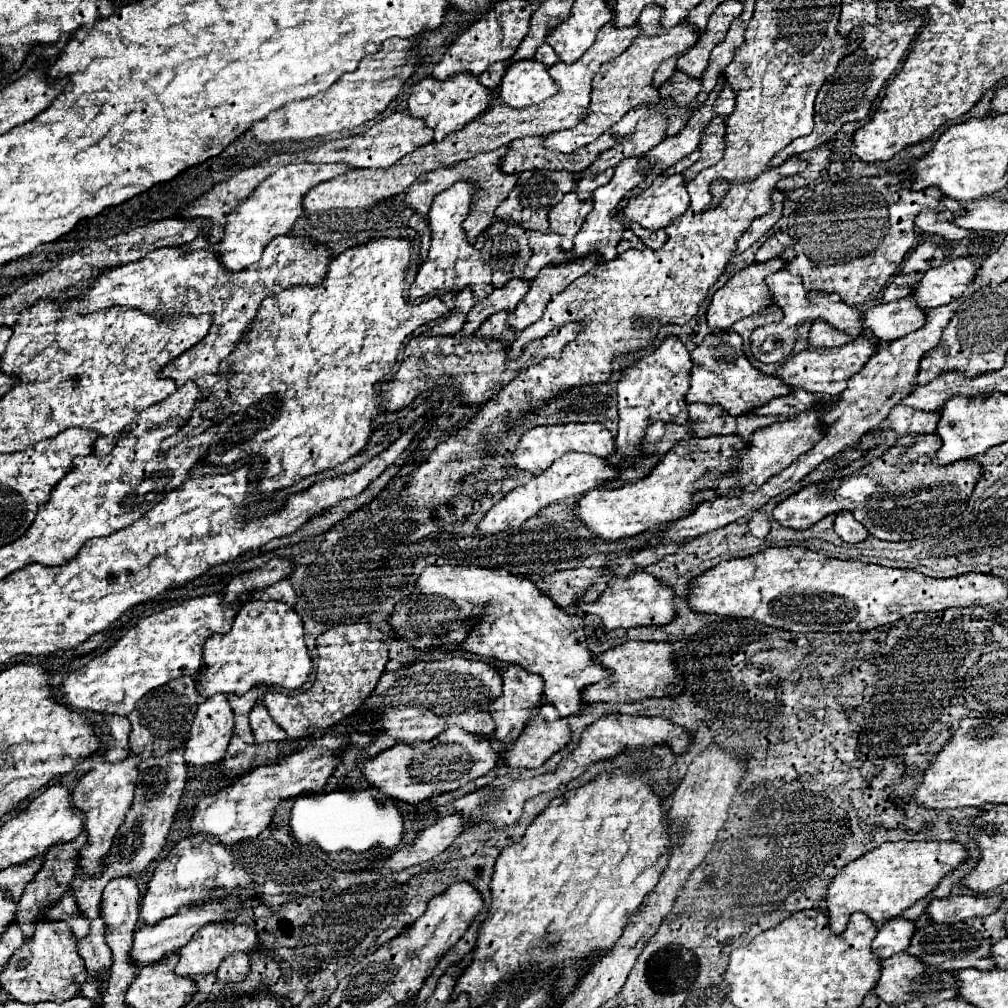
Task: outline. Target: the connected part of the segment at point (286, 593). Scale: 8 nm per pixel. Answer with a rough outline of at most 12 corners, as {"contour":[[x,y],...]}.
{"contour":[[288,580],[264,588],[262,600],[286,602],[294,608],[296,592]]}

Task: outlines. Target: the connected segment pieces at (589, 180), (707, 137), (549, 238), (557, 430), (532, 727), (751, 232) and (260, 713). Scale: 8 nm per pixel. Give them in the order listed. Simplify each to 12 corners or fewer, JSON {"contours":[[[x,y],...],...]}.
{"contours":[[[612,168],[584,176],[576,186],[578,200],[592,198],[596,188],[608,184]],[[716,116],[702,132],[700,158],[684,170],[688,184],[724,154],[724,118]],[[528,232],[530,262],[524,280],[532,282],[546,266],[566,260],[558,234]],[[602,424],[536,426],[510,462],[526,472],[548,468],[564,452],[600,458],[616,450]],[[542,704],[510,750],[490,738],[502,762],[540,768],[570,744],[568,720]],[[772,192],[772,208],[756,216],[738,240],[742,254],[782,216],[784,194]],[[256,704],[250,726],[256,744],[288,740],[270,718],[266,706]]]}

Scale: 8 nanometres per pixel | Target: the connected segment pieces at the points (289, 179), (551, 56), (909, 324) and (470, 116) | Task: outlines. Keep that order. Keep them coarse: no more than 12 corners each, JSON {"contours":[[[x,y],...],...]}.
{"contours":[[[346,164],[278,168],[228,214],[220,264],[240,272]],[[542,44],[534,56],[546,66],[554,66],[558,62],[556,52]],[[912,296],[864,310],[864,328],[892,342],[924,326]],[[468,72],[420,80],[408,98],[440,142],[490,104]]]}

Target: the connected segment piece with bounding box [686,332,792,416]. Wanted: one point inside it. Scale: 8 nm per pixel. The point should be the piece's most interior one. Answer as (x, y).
(721, 375)

